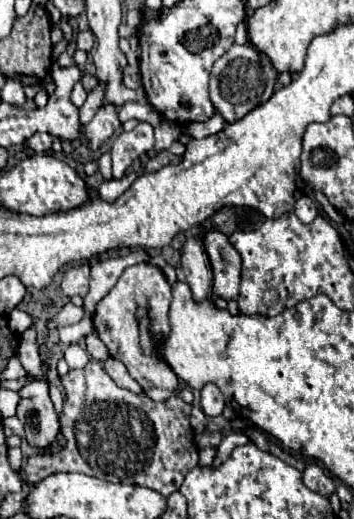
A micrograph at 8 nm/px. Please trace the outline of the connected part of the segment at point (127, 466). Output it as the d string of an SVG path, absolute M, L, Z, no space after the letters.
M97 360L81 370L69 370L69 374L61 376L61 384L65 388L65 406L59 424L67 446L51 456L31 456L23 470L29 484L57 472L81 472L107 482L147 486L169 496L179 490L185 474L197 466L199 450L189 424L191 406L179 396L153 402L143 394L119 388Z

